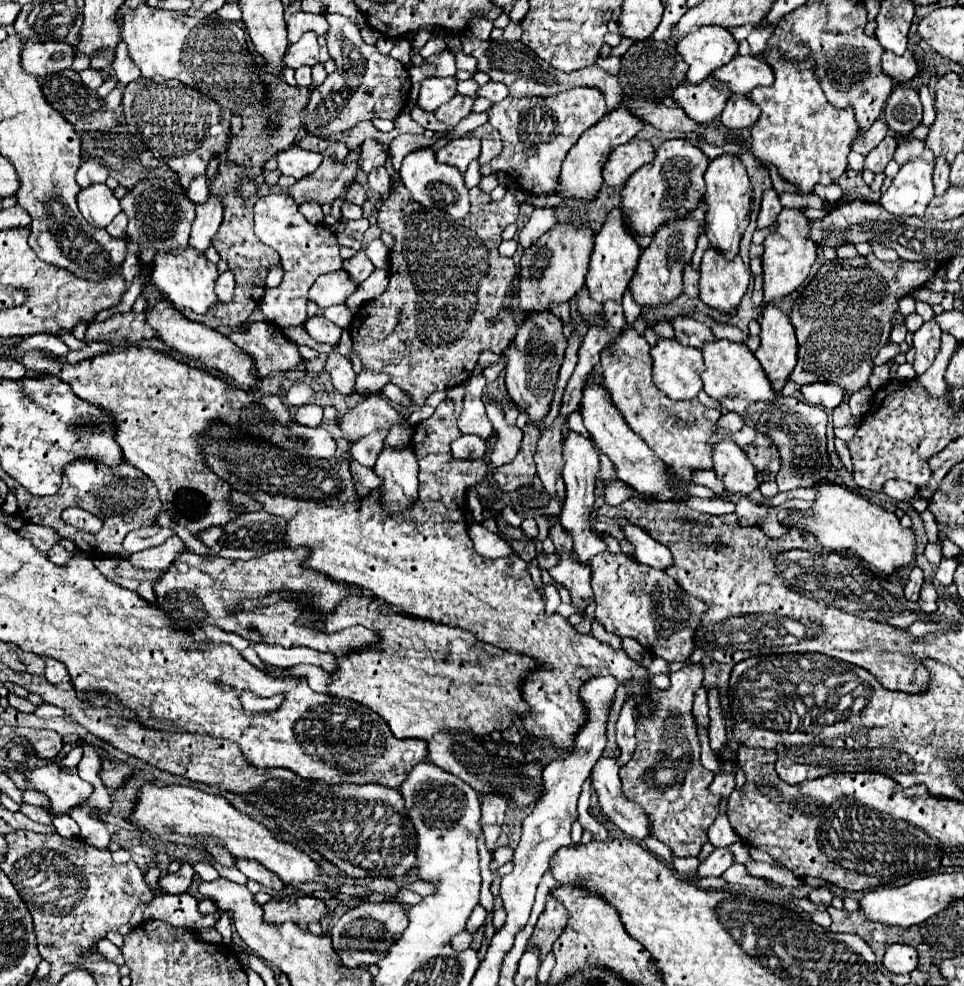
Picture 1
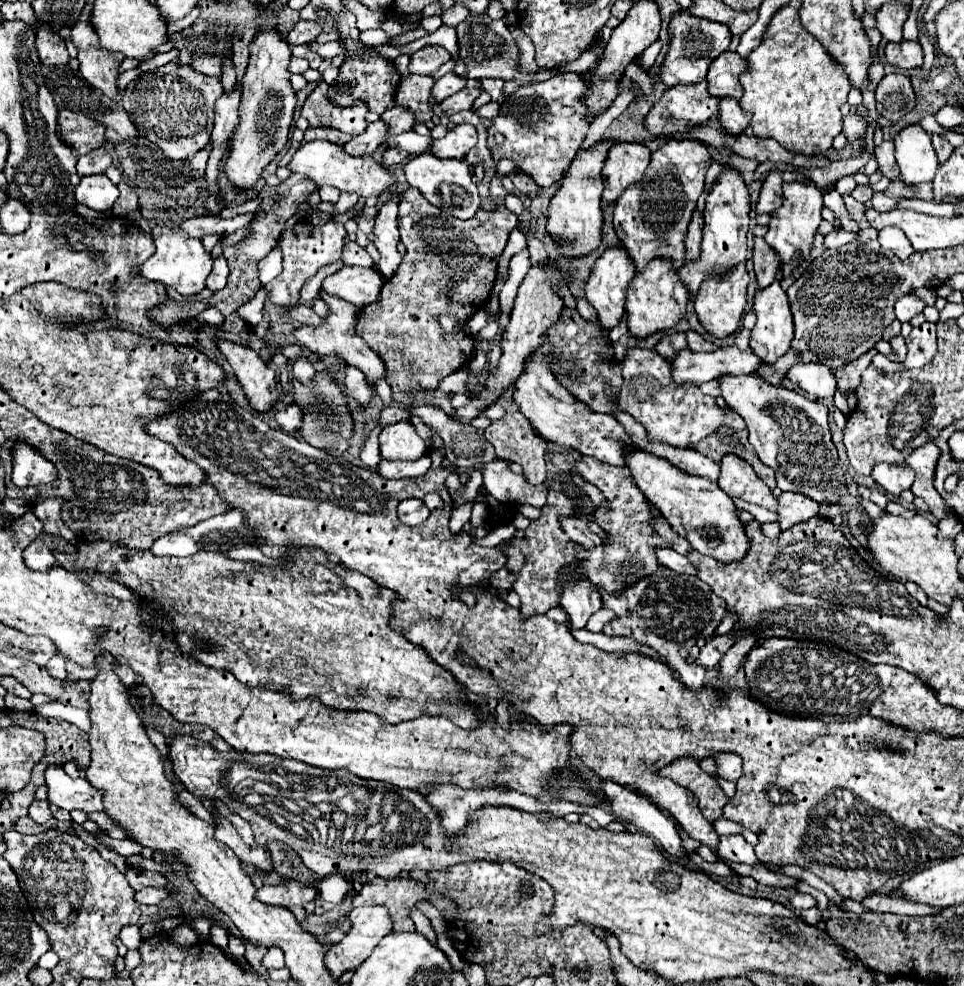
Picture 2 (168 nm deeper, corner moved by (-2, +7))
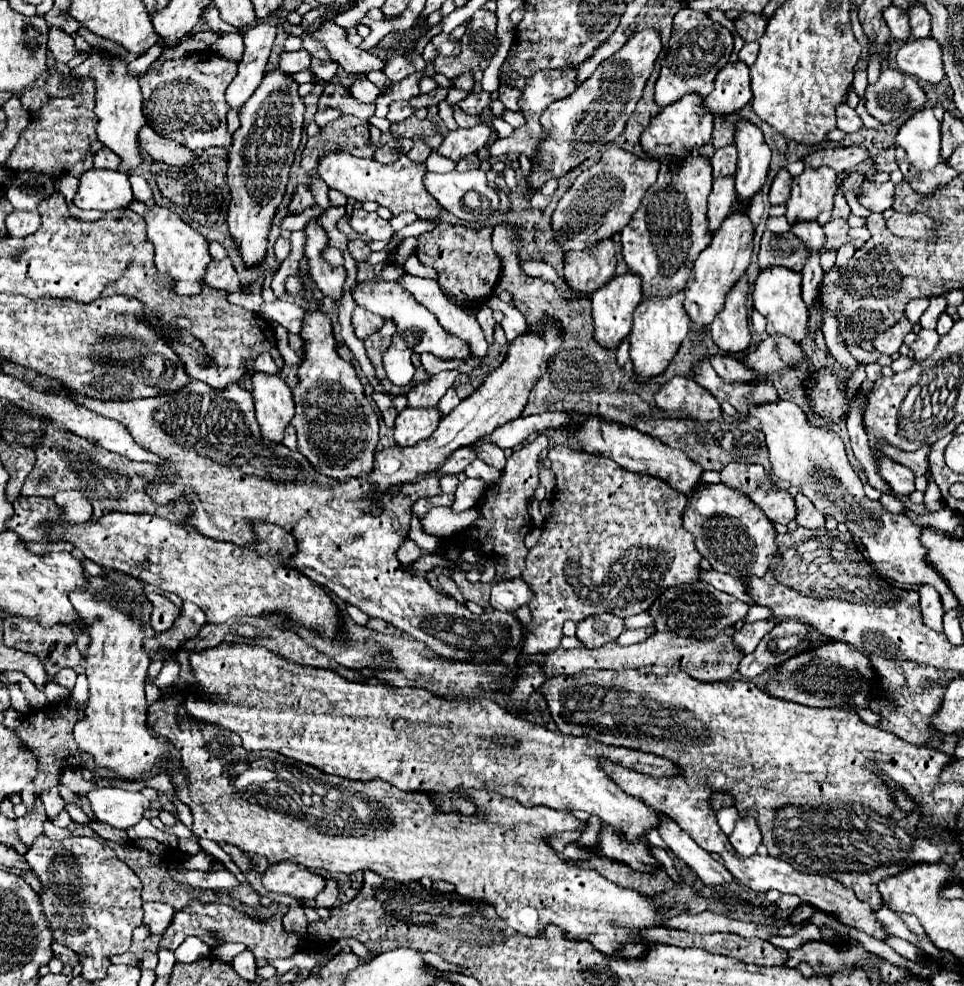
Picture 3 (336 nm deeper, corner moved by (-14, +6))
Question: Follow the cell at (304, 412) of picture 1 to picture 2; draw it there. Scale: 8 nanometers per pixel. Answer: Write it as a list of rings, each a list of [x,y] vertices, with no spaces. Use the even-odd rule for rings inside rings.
[[[289,405],[289,407],[281,409],[281,411],[277,411],[273,415],[273,419],[275,419],[275,423],[279,425],[279,429],[283,433],[291,433],[291,431],[295,431],[301,425],[301,415],[299,413],[301,411],[295,405]]]

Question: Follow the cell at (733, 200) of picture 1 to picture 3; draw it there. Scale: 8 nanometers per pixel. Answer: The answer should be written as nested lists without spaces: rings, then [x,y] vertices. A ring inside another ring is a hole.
[[[741,206],[723,220],[721,228],[713,232],[711,244],[695,260],[691,278],[687,280],[685,286],[685,310],[691,316],[693,326],[707,326],[715,318],[715,314],[723,308],[727,292],[745,274],[753,252],[753,232],[755,232],[753,222],[749,220],[747,210],[743,210]]]

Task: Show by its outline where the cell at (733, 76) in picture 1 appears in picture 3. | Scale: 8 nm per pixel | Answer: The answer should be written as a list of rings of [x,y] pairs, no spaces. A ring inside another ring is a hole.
[[[741,60],[725,64],[717,78],[715,88],[709,96],[705,96],[705,106],[713,114],[727,114],[743,108],[751,100],[749,86],[749,66]]]

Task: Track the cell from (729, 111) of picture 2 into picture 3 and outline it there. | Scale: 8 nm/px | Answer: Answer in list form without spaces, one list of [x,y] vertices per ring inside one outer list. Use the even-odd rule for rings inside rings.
[[[739,118],[735,122],[735,148],[739,152],[735,174],[735,190],[739,194],[737,202],[749,204],[753,194],[767,180],[771,150],[765,144],[761,128],[745,118]]]

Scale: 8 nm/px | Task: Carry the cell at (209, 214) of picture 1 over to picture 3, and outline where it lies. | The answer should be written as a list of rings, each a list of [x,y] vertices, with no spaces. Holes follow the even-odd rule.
[[[259,24],[247,34],[243,34],[245,52],[239,62],[239,74],[235,76],[235,80],[229,84],[225,92],[225,100],[229,108],[239,110],[243,102],[247,102],[247,98],[251,98],[251,94],[261,84],[275,34],[277,28],[273,24]]]

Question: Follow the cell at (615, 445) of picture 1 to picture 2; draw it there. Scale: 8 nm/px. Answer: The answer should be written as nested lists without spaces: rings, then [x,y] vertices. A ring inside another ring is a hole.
[[[641,449],[627,453],[627,467],[631,469],[635,483],[647,501],[661,513],[661,517],[665,517],[677,535],[685,537],[691,543],[695,551],[715,557],[725,565],[747,555],[749,539],[745,537],[745,523],[741,523],[733,499],[723,493],[723,489],[719,489],[717,481],[687,475],[681,469],[673,467],[669,461]]]

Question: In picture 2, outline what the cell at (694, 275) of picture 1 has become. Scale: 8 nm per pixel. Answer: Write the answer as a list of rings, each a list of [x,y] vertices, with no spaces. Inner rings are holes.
[[[695,209],[693,213],[693,219],[689,223],[689,231],[687,231],[687,237],[685,237],[685,247],[687,247],[687,263],[691,259],[697,259],[699,257],[699,247],[701,247],[701,229],[703,229],[703,215],[699,213],[699,209]]]

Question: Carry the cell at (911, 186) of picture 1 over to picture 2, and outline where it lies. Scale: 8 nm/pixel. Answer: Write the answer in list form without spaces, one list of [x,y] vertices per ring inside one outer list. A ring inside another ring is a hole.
[[[909,125],[895,137],[895,159],[901,169],[901,179],[909,185],[933,181],[937,173],[937,155],[931,145],[929,133],[921,125]]]

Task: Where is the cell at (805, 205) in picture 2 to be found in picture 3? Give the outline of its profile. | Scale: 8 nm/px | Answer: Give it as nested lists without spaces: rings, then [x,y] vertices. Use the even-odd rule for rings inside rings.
[[[827,166],[805,168],[801,176],[793,178],[785,216],[789,224],[817,220],[821,212],[833,210],[833,198],[835,198],[835,170]]]

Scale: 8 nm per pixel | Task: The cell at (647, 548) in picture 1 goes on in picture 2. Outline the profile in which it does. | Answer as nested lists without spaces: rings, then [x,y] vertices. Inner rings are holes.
[[[659,549],[657,551],[657,559],[665,567],[669,567],[673,571],[679,571],[679,573],[685,573],[685,575],[697,575],[697,569],[689,563],[689,559],[679,555],[679,553],[675,553],[673,549]]]

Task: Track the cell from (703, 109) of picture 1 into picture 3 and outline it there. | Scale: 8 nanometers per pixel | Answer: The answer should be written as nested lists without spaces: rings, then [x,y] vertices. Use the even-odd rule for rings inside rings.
[[[687,94],[681,100],[665,106],[653,120],[651,124],[643,130],[641,134],[641,146],[645,152],[649,152],[651,158],[659,160],[661,156],[675,156],[683,158],[687,152],[699,150],[703,144],[711,140],[713,132],[713,120],[715,116],[705,108],[703,98],[699,94]]]

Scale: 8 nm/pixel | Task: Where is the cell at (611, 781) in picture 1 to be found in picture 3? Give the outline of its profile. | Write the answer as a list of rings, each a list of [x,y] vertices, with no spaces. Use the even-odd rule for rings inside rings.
[[[659,814],[659,826],[657,826],[661,838],[665,840],[665,844],[687,864],[693,868],[693,872],[709,886],[717,886],[717,884],[727,884],[733,880],[731,872],[719,864],[717,860],[711,858],[711,854],[703,848],[697,846],[697,842],[685,832],[681,830],[667,814]]]

